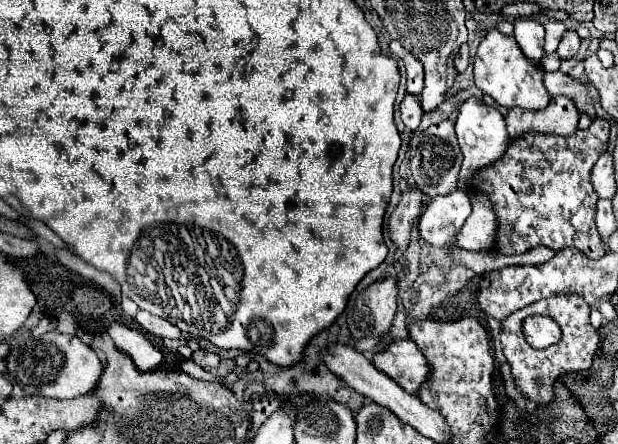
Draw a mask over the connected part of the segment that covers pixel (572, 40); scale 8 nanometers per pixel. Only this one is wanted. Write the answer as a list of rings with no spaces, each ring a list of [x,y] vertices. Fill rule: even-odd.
[[[567,30],[565,36],[563,36],[561,42],[559,42],[557,54],[559,54],[563,60],[567,60],[567,58],[575,56],[577,50],[579,50],[579,36],[577,36],[575,30]]]

